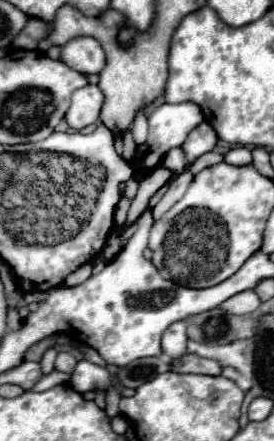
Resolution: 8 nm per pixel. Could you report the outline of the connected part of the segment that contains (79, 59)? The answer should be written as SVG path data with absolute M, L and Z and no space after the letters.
M78 36L62 46L60 60L82 74L98 74L106 66L106 56L98 40L90 36Z

